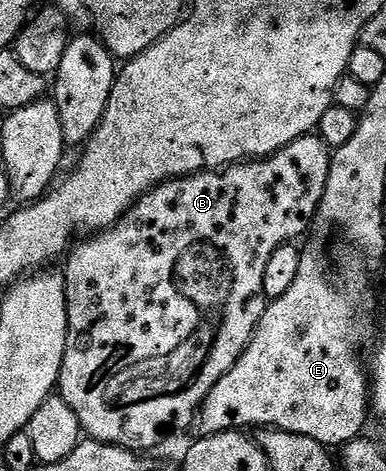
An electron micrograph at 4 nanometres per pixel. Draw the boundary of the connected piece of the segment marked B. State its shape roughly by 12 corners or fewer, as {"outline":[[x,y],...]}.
{"outline":[[332,147],[163,182],[66,255],[58,397],[196,425]]}

